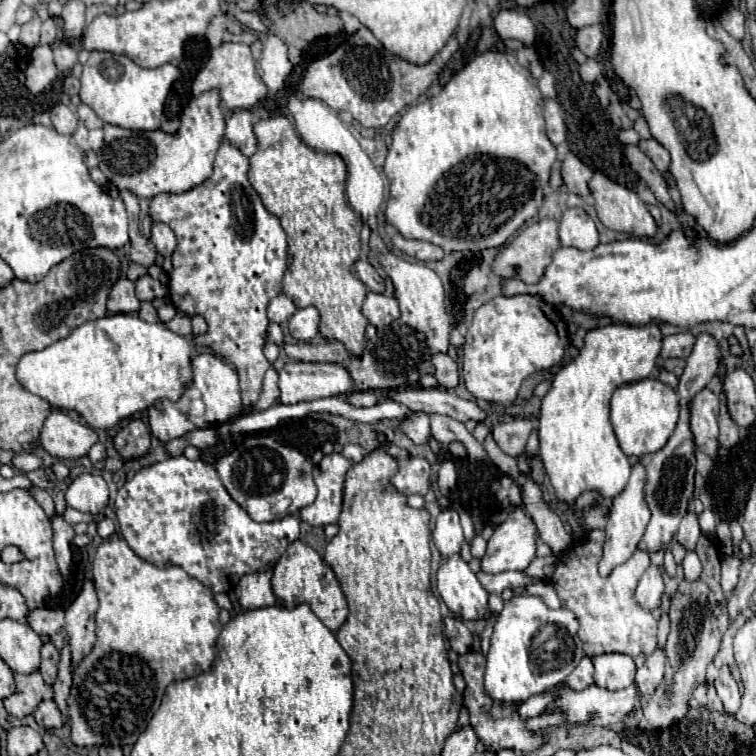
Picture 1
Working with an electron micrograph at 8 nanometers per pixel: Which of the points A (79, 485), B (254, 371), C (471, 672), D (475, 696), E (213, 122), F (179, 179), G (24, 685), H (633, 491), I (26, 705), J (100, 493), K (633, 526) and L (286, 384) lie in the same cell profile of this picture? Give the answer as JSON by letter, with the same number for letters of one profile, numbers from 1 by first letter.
{"A":1,"B":2,"C":3,"D":3,"E":4,"F":4,"G":5,"H":6,"I":5,"J":1,"K":6,"L":7}

